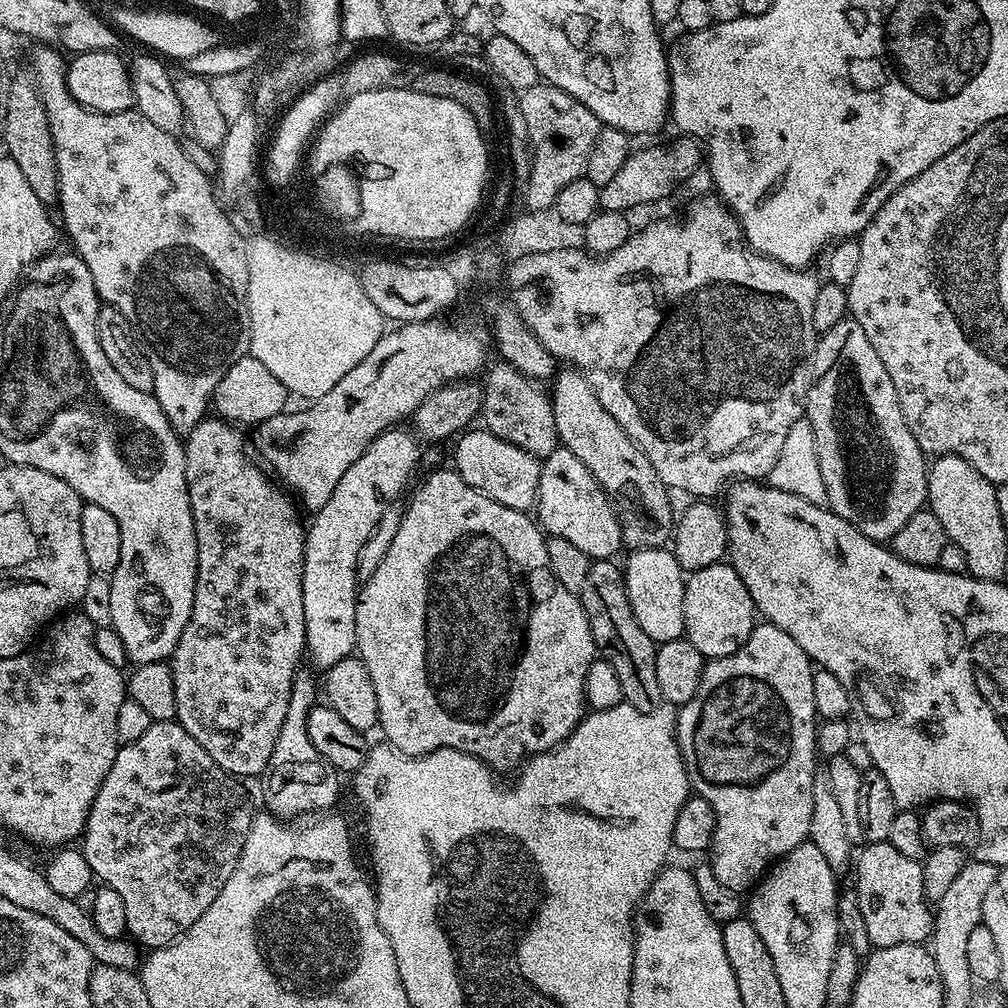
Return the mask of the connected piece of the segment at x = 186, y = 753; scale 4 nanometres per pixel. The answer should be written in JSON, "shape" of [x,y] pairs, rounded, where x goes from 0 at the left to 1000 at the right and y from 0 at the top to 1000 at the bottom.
{"shape":[[[157,714],[132,738],[119,738],[113,760],[101,776],[87,806],[81,844],[92,870],[102,880],[117,883],[125,895],[126,928],[150,942],[173,935],[187,925],[220,887],[220,879],[236,859],[252,803],[239,775],[226,769],[185,728],[174,714]]]}

